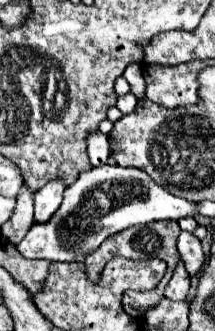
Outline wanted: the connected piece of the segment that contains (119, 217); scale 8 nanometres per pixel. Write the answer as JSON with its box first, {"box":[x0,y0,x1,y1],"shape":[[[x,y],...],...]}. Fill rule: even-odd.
{"box":[17,164,197,262],"shape":[[[105,164],[105,166],[91,168],[83,174],[79,174],[77,182],[65,190],[63,204],[51,216],[51,220],[45,224],[33,224],[33,228],[19,242],[17,248],[29,260],[45,258],[51,262],[83,262],[91,252],[95,252],[101,246],[103,240],[107,240],[109,236],[113,236],[125,228],[131,228],[137,224],[149,224],[155,220],[179,220],[181,216],[195,216],[195,214],[197,214],[195,202],[187,202],[183,198],[169,194],[163,186],[157,186],[151,180],[151,176],[147,176],[147,172],[143,172],[139,168],[123,168],[123,166]]]}

